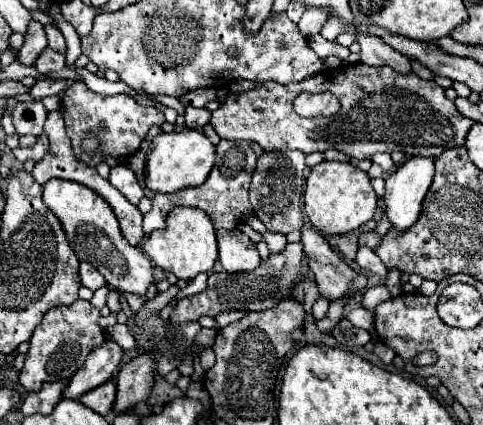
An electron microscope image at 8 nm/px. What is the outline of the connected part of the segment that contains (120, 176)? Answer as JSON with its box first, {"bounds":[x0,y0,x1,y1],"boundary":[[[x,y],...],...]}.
{"bounds":[108,165,144,203],"boundary":[[[116,165],[110,169],[110,179],[108,179],[116,189],[120,189],[130,203],[138,203],[144,197],[142,187],[138,185],[138,179],[134,171],[128,165]]]}

